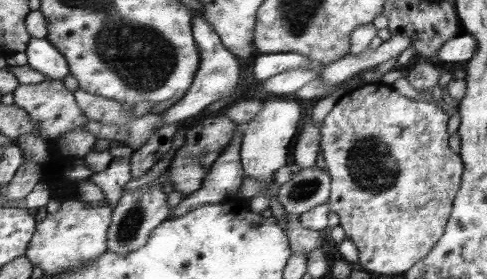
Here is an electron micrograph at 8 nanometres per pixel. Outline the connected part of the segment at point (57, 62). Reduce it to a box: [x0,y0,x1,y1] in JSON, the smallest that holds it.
[27,38,71,81]

